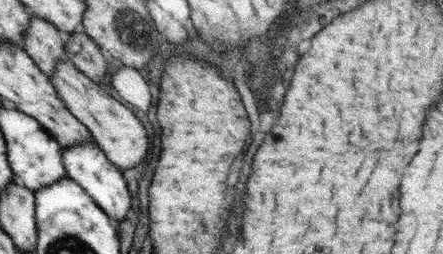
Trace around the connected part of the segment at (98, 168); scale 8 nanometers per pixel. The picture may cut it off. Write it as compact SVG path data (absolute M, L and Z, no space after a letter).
M95 141L62 148L62 160L67 176L87 192L101 210L117 221L122 221L127 217L132 204L125 172L107 159Z

